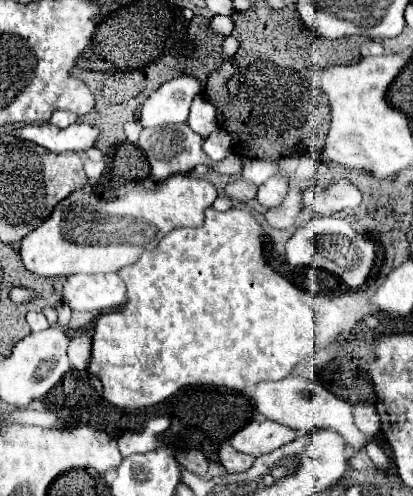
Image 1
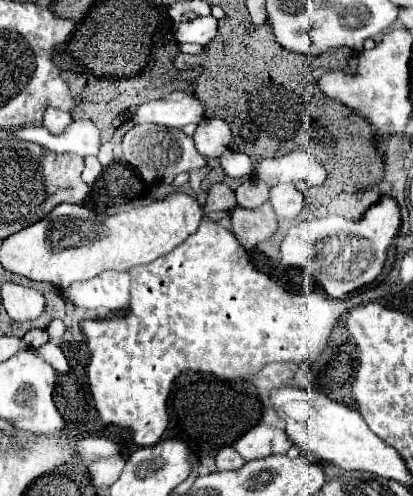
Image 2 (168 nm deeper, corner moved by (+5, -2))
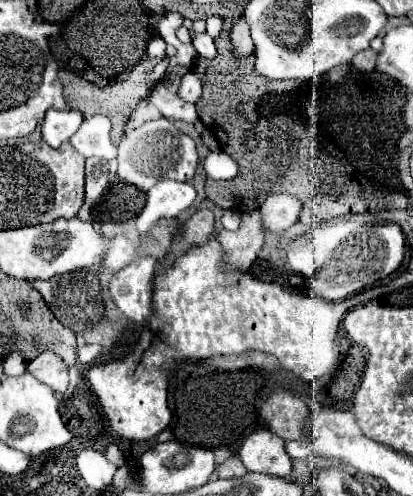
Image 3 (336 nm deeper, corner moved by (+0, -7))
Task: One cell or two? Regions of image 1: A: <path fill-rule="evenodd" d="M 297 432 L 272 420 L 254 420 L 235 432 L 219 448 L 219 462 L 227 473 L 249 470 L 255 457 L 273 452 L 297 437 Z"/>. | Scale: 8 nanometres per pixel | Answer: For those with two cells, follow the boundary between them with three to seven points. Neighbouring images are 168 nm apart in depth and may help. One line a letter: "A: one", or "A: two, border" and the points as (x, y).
A: two, border (229, 441), (239, 451), (249, 453), (254, 457)

